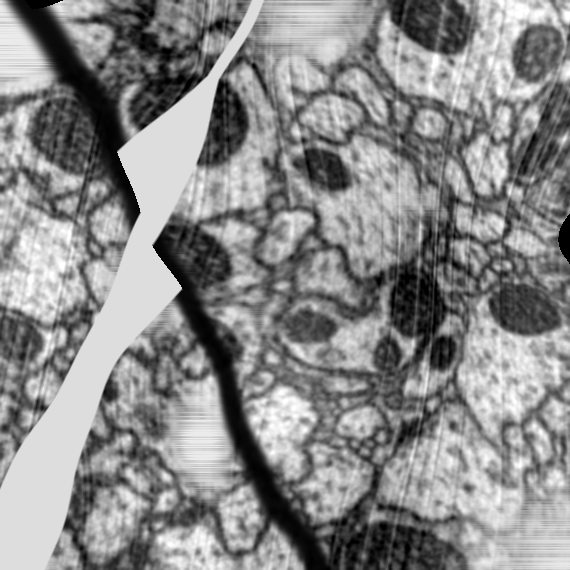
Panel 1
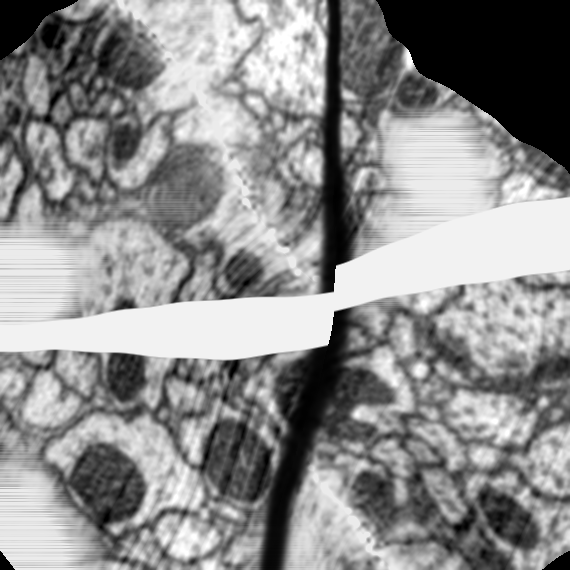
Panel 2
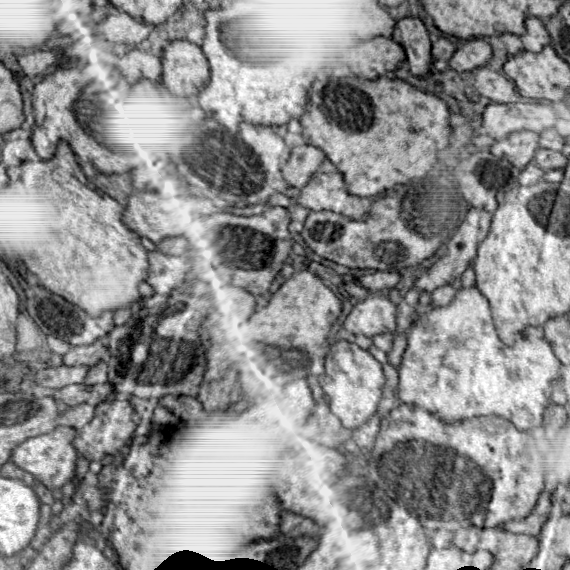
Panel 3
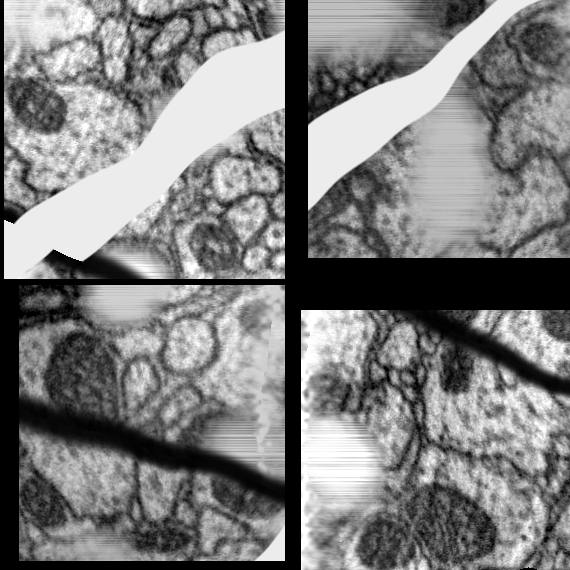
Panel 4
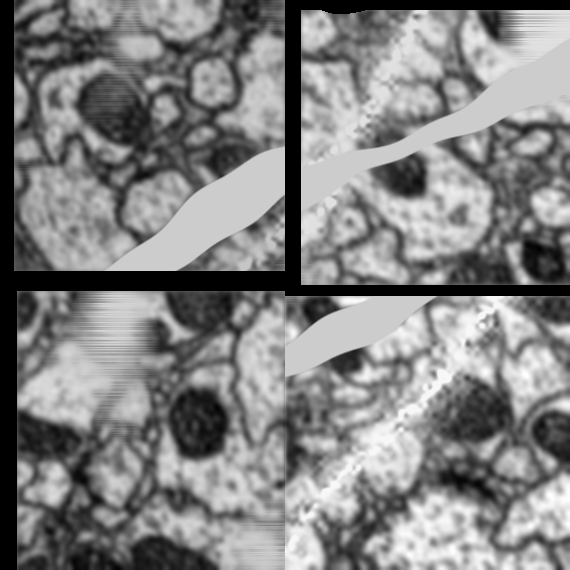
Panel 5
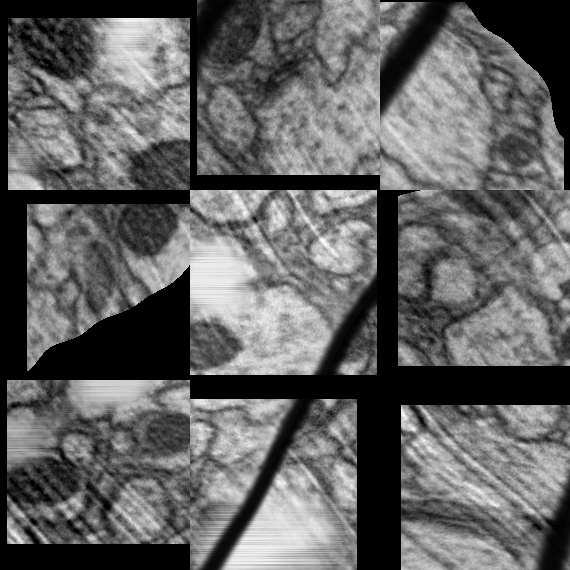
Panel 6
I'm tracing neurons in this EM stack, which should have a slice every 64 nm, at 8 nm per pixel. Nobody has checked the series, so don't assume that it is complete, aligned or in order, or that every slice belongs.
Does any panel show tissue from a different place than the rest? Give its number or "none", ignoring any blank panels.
none

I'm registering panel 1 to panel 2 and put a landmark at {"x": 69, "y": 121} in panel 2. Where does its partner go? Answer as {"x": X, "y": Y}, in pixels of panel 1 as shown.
{"x": 492, "y": 252}

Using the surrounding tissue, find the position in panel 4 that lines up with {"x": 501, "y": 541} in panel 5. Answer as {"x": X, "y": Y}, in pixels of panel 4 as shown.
{"x": 503, "y": 159}

